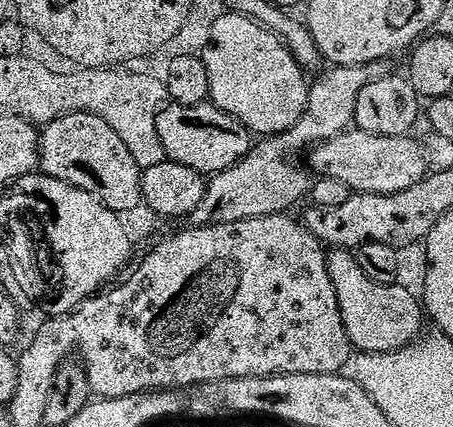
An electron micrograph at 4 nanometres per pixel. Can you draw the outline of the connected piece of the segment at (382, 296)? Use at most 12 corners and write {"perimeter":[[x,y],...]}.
{"perimeter":[[350,248],[326,254],[349,344],[391,353],[427,315],[400,282],[371,281]]}

